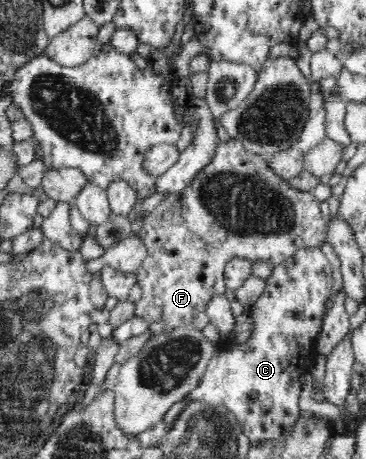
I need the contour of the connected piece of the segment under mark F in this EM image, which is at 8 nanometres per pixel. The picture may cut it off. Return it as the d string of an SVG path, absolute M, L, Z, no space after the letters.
M215 119L216 133L218 133L218 140L210 160L204 165L192 179L192 182L181 190L176 195L169 195L164 201L160 202L156 210L148 213L143 226L138 236L142 239L144 246L147 248L147 255L140 266L139 274L137 275L137 284L142 289L142 298L136 302L135 316L141 317L154 332L167 332L175 330L177 327L187 327L192 325L194 317L199 312L205 312L206 304L208 304L212 296L216 294L224 295L226 284L224 283L223 272L226 263L229 260L240 258L250 260L252 263L258 260L270 262L270 264L277 265L285 261L289 256L292 256L296 250L304 247L321 247L326 241L327 225L322 219L320 212L320 201L315 197L312 191L298 190L292 188L290 182L284 177L281 177L270 167L268 159L270 155L261 155L260 153L250 152L240 140L234 137L226 136L218 124L218 119Z

